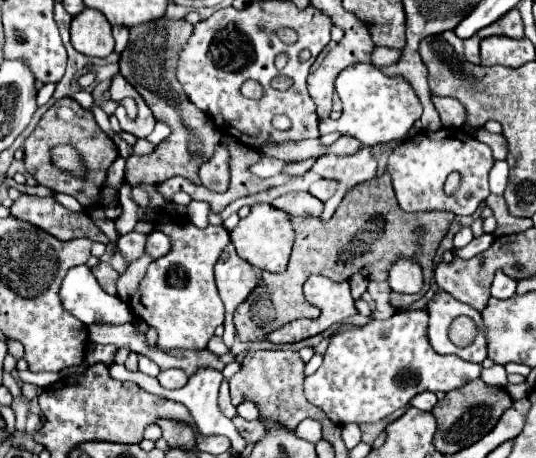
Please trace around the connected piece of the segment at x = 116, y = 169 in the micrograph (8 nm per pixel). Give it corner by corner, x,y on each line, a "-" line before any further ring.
118,156
118,160
112,164
112,168
108,170
108,178
106,178
106,186
114,186
114,189
118,190
124,182
126,159

